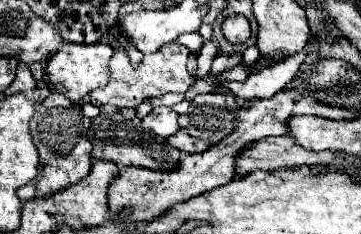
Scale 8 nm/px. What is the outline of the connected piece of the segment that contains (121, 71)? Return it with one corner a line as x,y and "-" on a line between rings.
168,43
160,47
160,51
156,51
154,55
144,55
142,63
138,67
132,67
126,51
120,49
112,55
108,63
108,69
110,69
108,83
100,89
94,89
90,97
100,103
110,103
122,109
122,107
136,107
144,99
160,97
164,93
186,93
186,89
194,83
194,77
188,75
188,69
186,69
186,61
190,55
192,51
188,51
186,47
178,43

